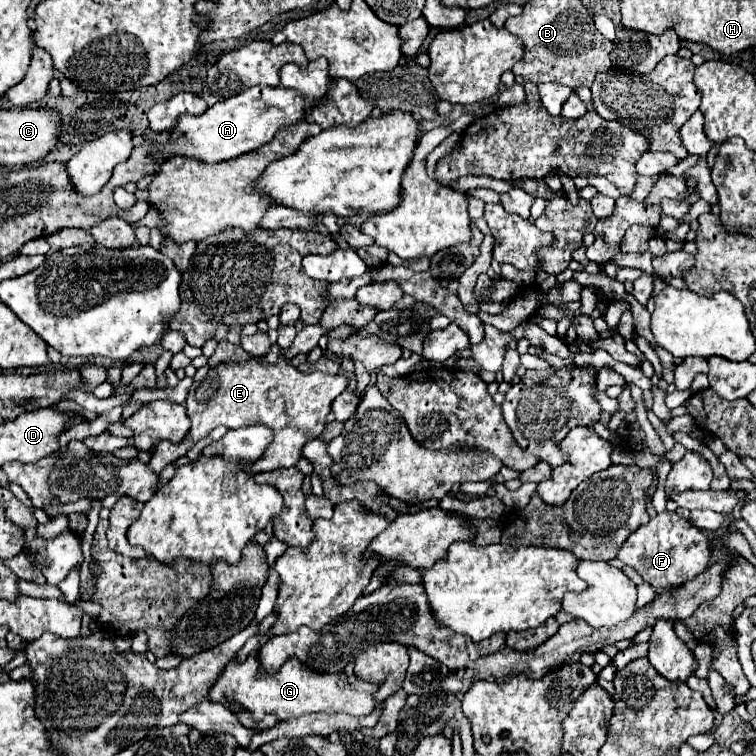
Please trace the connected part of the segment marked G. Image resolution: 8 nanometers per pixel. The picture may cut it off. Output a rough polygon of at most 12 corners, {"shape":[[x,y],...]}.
{"shape":[[258,655],[230,661],[210,701],[262,719],[368,715],[378,685],[288,659],[258,679]]}

